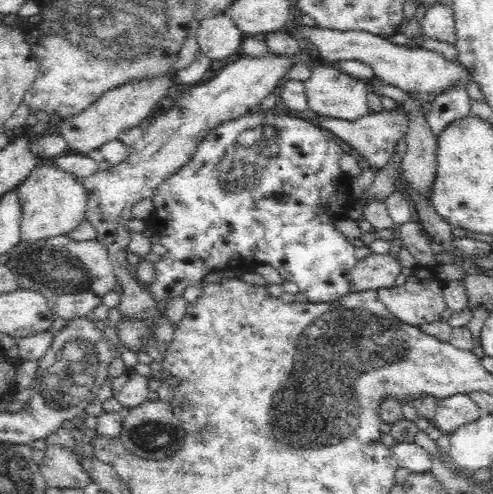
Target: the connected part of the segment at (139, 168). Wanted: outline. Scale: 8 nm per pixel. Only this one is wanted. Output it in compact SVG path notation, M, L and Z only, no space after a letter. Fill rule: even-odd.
M270 53L263 57L252 57L243 54L237 61L234 61L214 74L209 75L202 83L189 87L181 93L181 96L173 101L164 113L155 117L151 125L143 129L142 136L129 146L129 157L119 165L112 165L108 170L98 171L89 177L80 178L79 182L84 186L88 193L87 209L84 219L87 220L96 232L95 240L100 242L107 249L109 262L112 263L114 275L117 281L121 283L120 303L117 309L123 317L128 319L148 319L154 323L151 325L151 335L145 345L141 345L141 351L148 353L154 360L161 362L165 357L166 349L173 339L173 326L167 320L164 314L157 310L157 304L153 300L146 287L142 286L138 279L133 277L135 272L128 263L128 256L131 233L127 228L127 223L131 216L131 207L137 201L149 199L155 193L155 189L164 183L165 179L171 177L171 174L177 173L190 158L193 157L197 145L208 136L208 133L218 125L223 125L225 121L233 121L234 118L247 114L253 107L261 104L263 99L273 91L278 90L279 85L287 79L288 69L295 64L303 64L302 61L287 57L286 55Z

